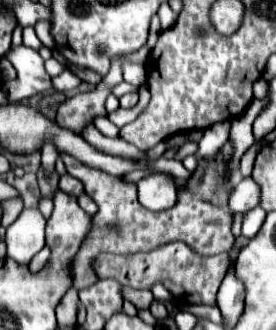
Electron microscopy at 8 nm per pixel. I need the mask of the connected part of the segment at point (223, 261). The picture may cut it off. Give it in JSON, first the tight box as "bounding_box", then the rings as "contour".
{"bounding_box":[93,242,229,306],"contour":[[[169,242],[149,252],[129,254],[127,258],[111,254],[111,268],[109,268],[109,252],[101,252],[93,262],[93,270],[97,278],[115,278],[129,288],[151,288],[155,282],[161,282],[177,300],[185,304],[215,306],[219,284],[229,270],[229,254],[223,252],[217,256],[199,256],[185,242]]]}

